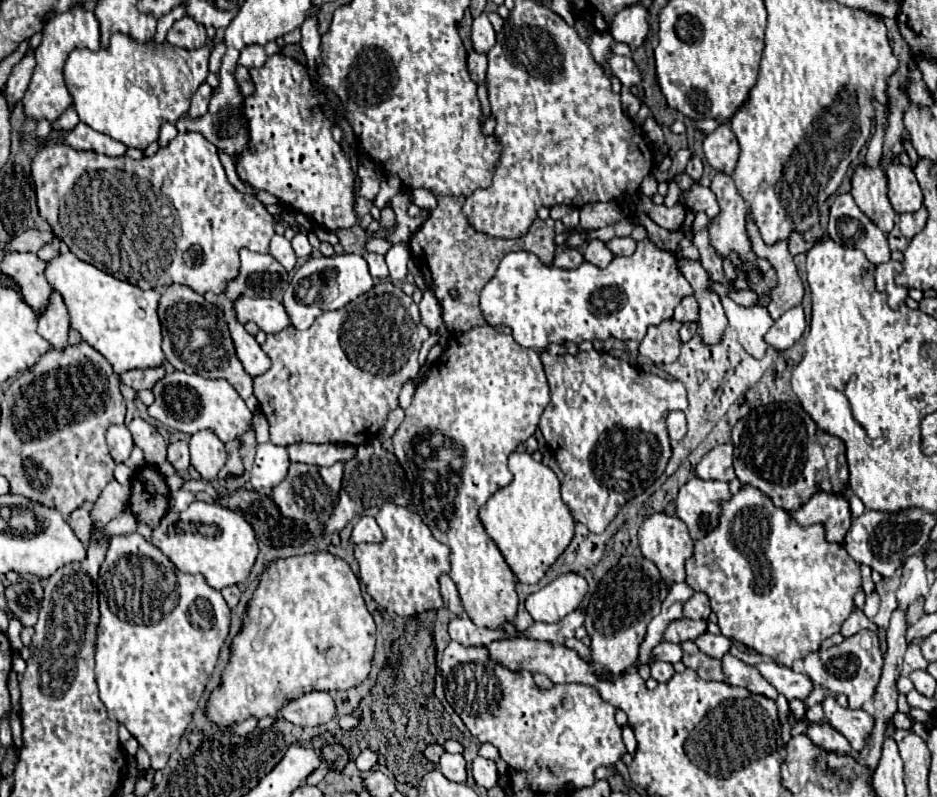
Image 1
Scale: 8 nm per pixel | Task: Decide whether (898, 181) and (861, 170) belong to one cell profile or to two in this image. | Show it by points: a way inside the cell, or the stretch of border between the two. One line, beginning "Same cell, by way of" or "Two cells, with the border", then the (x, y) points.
Two cells, with the border (885, 168), (886, 175), (888, 178), (889, 202), (891, 203), (891, 206), (893, 207), (893, 210), (895, 210), (896, 215), (898, 217)

